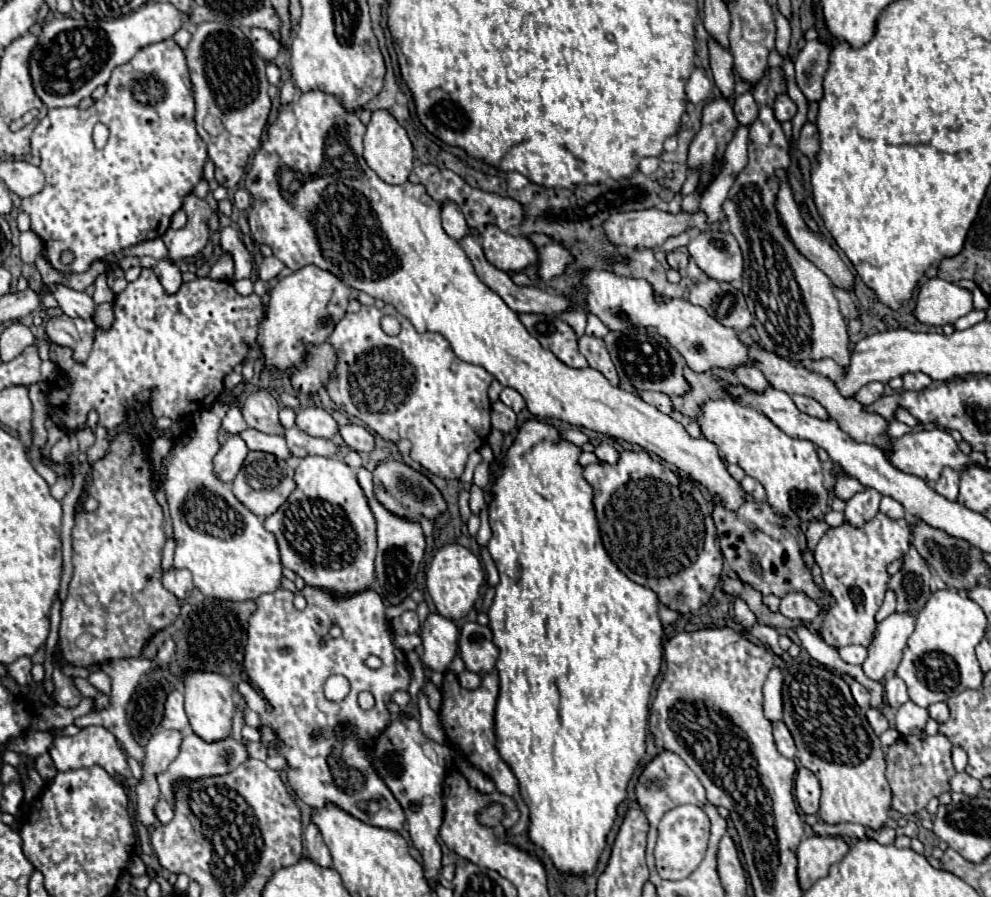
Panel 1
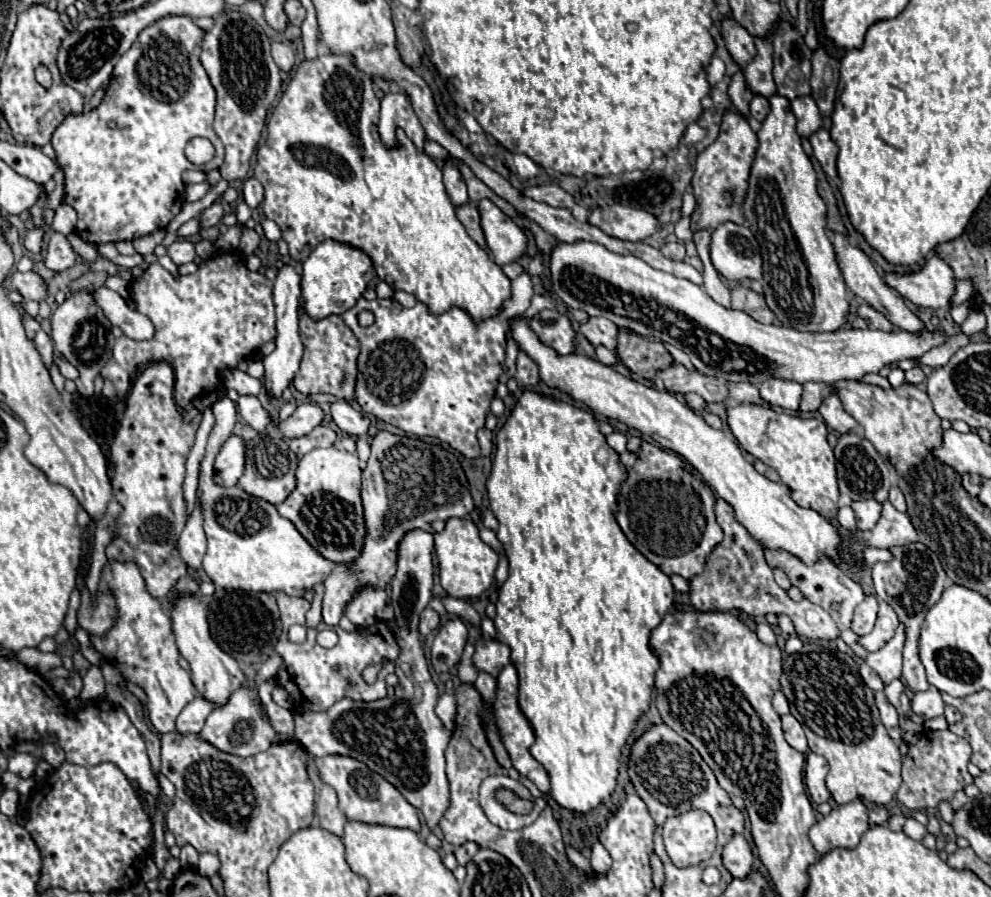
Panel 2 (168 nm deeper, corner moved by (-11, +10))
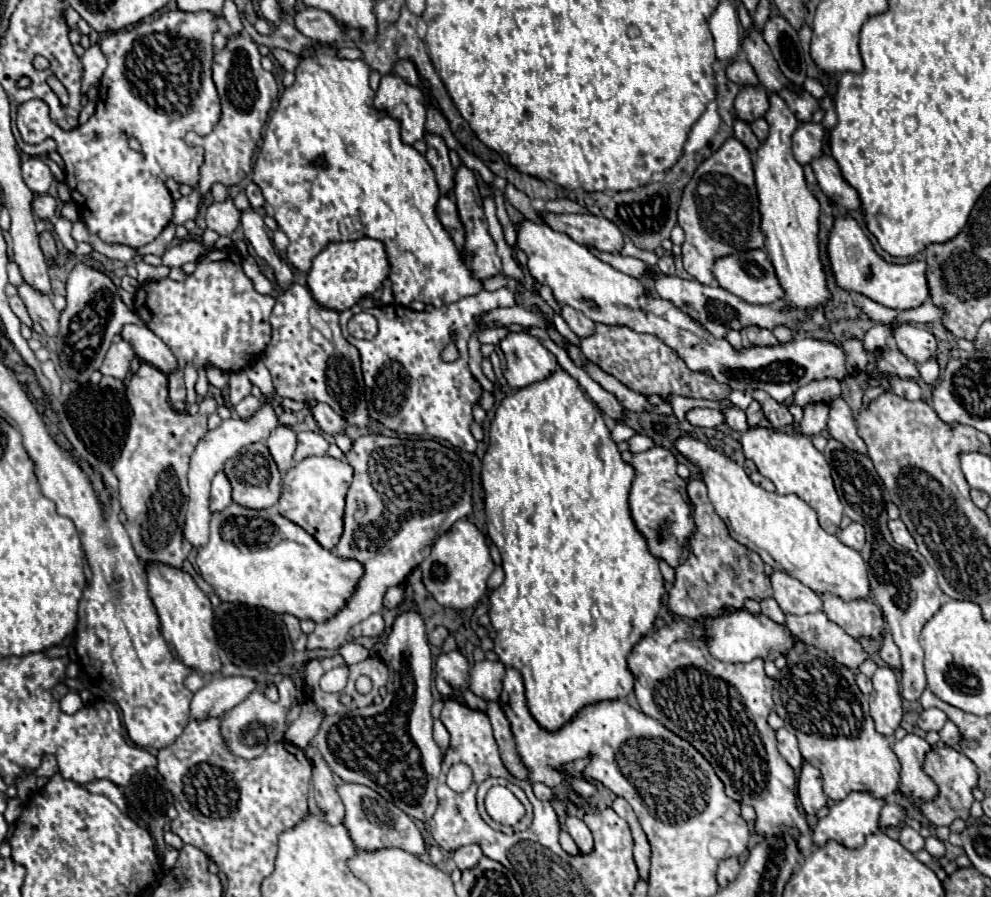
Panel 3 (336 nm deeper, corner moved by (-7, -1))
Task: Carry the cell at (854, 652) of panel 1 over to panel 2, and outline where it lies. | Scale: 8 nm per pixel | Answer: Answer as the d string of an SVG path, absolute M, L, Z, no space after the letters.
M879 603L877 623L875 623L875 627L873 627L873 631L869 635L859 639L859 643L867 651L877 651L877 649L881 649L893 637L897 625L899 625L899 621L897 621L897 615L891 609L891 605L889 603Z

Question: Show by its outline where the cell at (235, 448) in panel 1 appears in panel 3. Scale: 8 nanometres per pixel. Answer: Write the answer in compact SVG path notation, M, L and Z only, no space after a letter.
M217 472L213 478L213 486L211 486L211 512L227 508L231 504L231 484L225 476L225 472Z

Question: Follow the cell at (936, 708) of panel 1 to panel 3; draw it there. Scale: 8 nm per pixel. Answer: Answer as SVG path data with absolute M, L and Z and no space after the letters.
M947 720L945 726L939 730L939 736L941 736L941 740L947 746L957 746L957 742L959 742L959 728L951 720Z

